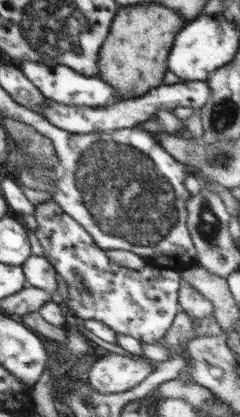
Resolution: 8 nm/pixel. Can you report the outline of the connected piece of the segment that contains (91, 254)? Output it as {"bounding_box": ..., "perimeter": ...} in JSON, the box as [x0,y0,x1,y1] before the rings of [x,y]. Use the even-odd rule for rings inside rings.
{"bounding_box":[34,200,181,344],"perimeter":[[[53,200],[36,205],[34,215],[38,224],[34,236],[40,241],[46,259],[68,285],[70,302],[65,307],[69,314],[85,322],[103,322],[116,334],[137,338],[143,344],[158,344],[180,310],[181,273],[150,265],[141,270],[130,270],[112,264],[90,234]]]}

